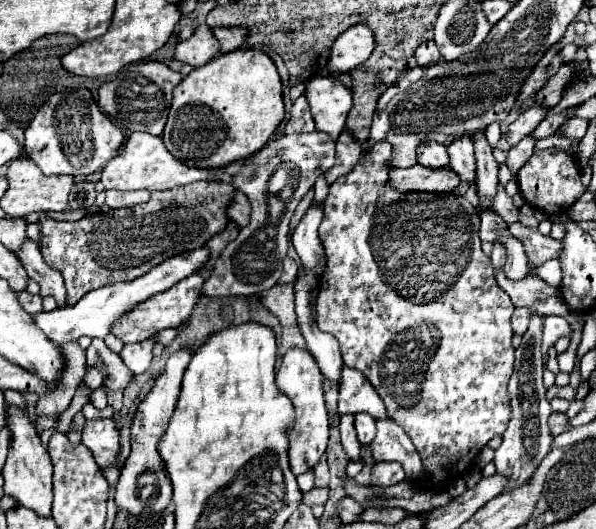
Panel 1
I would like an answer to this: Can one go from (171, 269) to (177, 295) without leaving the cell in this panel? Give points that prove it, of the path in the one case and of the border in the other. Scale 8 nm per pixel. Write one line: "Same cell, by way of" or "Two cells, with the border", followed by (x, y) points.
Two cells, with the border (139, 304), (154, 294), (165, 292), (174, 284), (180, 282), (180, 280), (194, 275), (197, 271), (202, 271)

